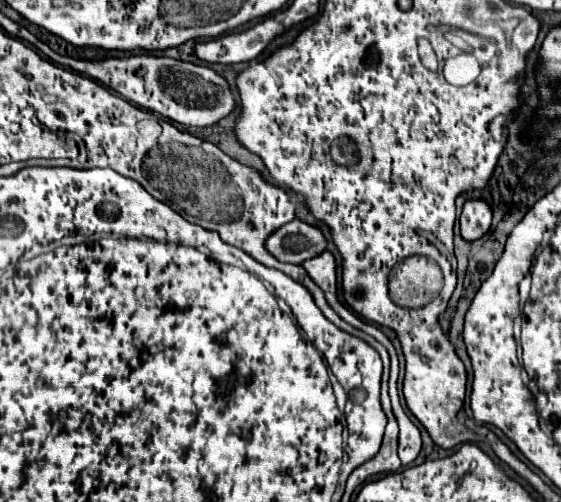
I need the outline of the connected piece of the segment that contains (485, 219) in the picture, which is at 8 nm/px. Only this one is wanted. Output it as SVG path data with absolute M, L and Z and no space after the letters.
M467 199L463 203L459 225L461 235L467 241L483 237L491 227L491 205L487 205L487 201L483 199Z

